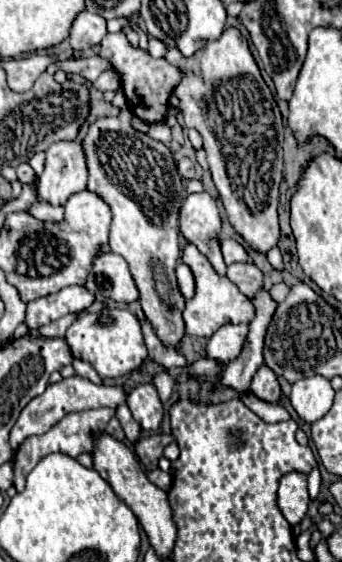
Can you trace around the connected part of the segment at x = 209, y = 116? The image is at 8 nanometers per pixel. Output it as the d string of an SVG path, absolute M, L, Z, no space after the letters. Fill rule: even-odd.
M225 29L221 39L207 43L195 57L183 57L177 47L169 47L165 59L183 69L185 77L175 89L175 95L181 101L181 111L185 117L185 125L193 127L203 137L203 147L207 151L209 171L213 175L213 183L219 191L223 207L227 211L229 223L233 229L245 239L249 249L257 253L267 253L279 243L281 229L279 229L279 185L281 185L281 171L283 171L283 125L281 113L271 97L269 87L261 79L259 67L249 51L247 39L239 33L239 29Z

